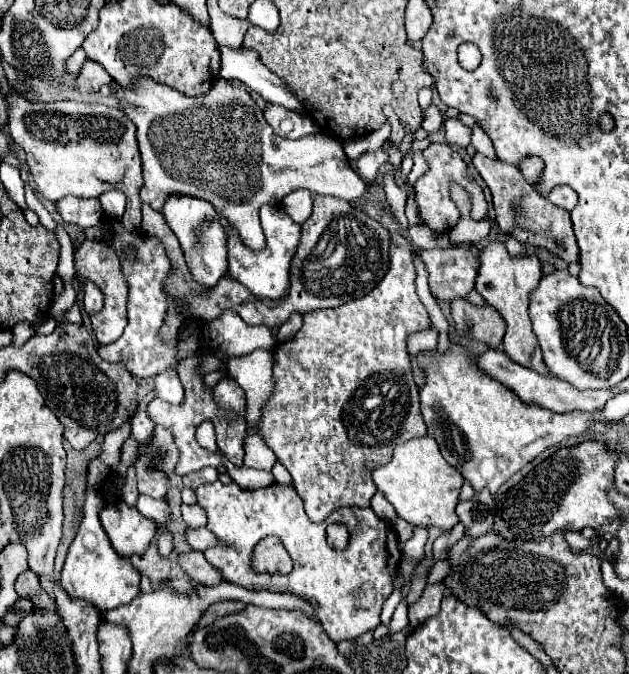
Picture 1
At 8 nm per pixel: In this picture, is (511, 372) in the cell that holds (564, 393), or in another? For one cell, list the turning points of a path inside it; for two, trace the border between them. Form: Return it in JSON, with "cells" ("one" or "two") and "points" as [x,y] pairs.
{"cells":"one","points":[[520,377]]}

